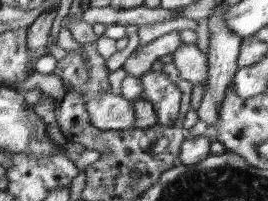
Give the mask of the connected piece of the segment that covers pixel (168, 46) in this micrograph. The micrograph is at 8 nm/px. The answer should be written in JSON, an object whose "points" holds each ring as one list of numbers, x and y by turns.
{"points":[[177,31,162,35,150,43,139,45,126,59,122,69,128,71,130,75,140,77,150,70,156,59,172,54,180,45,182,41]]}

